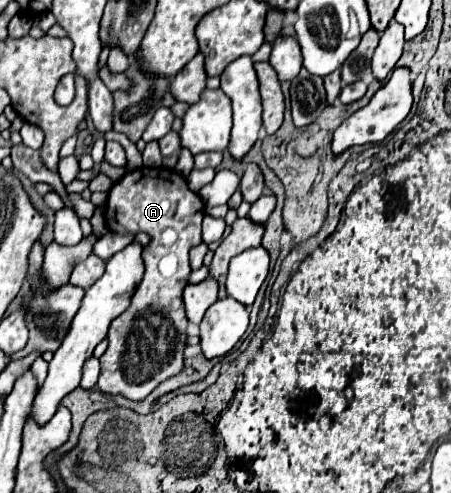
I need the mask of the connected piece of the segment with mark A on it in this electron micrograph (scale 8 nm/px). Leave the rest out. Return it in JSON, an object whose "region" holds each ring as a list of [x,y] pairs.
{"region":[[[140,167],[126,173],[108,195],[106,225],[114,233],[148,233],[150,245],[142,251],[144,279],[136,287],[130,307],[116,317],[116,323],[108,331],[108,349],[100,357],[102,373],[98,387],[108,395],[124,395],[132,401],[146,399],[152,389],[172,375],[178,375],[184,367],[184,343],[186,343],[186,313],[182,303],[182,291],[190,275],[188,251],[202,243],[204,201],[198,193],[190,191],[186,179],[174,169],[166,167]]]}

